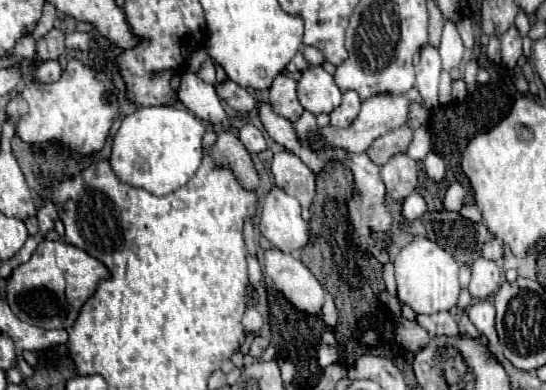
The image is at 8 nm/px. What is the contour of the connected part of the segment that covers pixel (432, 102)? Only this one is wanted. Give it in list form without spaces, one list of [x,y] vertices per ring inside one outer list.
[[[426,44],[420,52],[420,62],[416,66],[416,88],[420,90],[428,108],[438,106],[438,78],[442,72],[442,60],[436,46]]]

